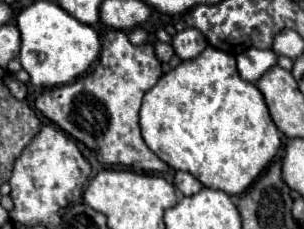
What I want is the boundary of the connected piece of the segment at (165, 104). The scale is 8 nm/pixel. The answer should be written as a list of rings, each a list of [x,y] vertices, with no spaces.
[[[207,46],[197,58],[183,60],[177,68],[163,74],[159,82],[145,92],[141,104],[141,134],[147,146],[173,170],[191,172],[207,188],[227,194],[241,194],[265,170],[281,148],[281,136],[273,124],[259,88],[241,80],[237,62],[213,46]]]

